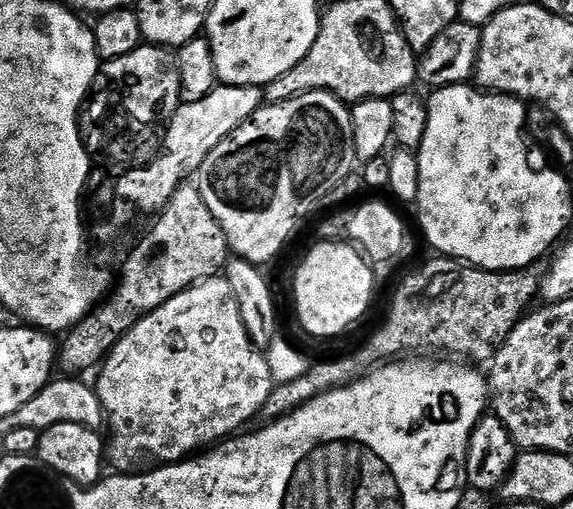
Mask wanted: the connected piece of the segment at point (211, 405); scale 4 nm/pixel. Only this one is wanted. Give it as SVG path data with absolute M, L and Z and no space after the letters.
M224 277L216 279L205 279L203 283L197 283L190 287L184 293L172 297L164 305L157 307L152 313L143 315L138 320L137 325L132 330L127 331L122 339L110 350L104 362L101 364L102 372L98 375L96 390L98 400L102 406L104 416L105 430L110 430L110 436L107 434L104 439L104 455L114 466L113 470L118 473L130 473L141 463L150 463L158 465L169 465L171 463L183 462L187 457L217 444L219 441L225 441L235 433L243 430L242 423L250 423L256 420L262 414L262 406L268 401L268 397L275 389L275 381L272 373L269 371L269 361L263 352L255 347L254 342L248 337L248 329L244 329L244 317L240 317L240 305L232 293L232 285Z

